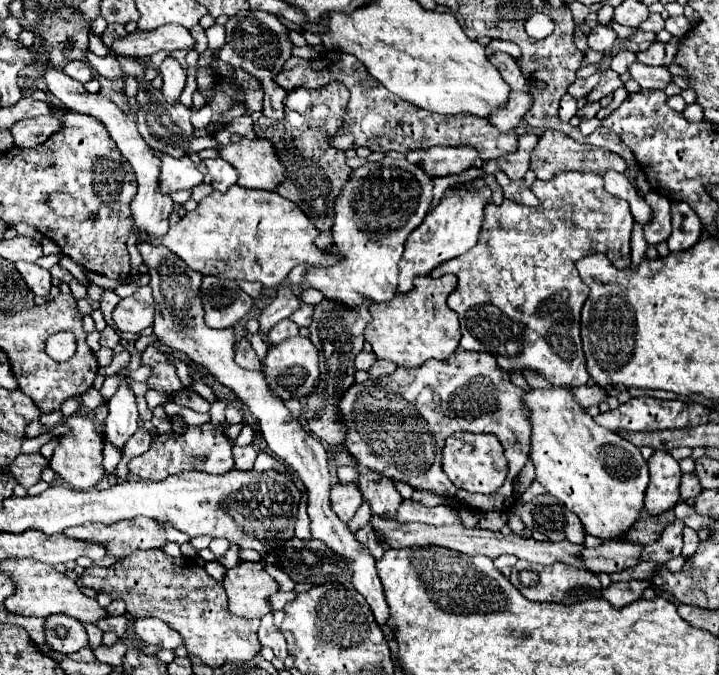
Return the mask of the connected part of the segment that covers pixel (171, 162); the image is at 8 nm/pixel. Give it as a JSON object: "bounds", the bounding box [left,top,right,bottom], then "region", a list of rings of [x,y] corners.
{"bounds":[160,157,204,193],"region":[[[160,157],[162,159],[162,173],[160,173],[160,191],[172,193],[180,189],[192,189],[202,183],[204,175],[198,171],[196,163],[190,157],[174,158]]]}

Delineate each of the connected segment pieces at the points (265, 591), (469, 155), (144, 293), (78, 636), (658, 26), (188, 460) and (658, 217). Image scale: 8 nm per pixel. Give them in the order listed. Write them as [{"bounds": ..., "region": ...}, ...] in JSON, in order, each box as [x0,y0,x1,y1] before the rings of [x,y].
[{"bounds":[224,563,278,619],"region":[[[238,563],[226,571],[224,589],[228,607],[234,615],[254,619],[272,613],[270,595],[278,591],[278,583],[266,573],[262,563]]]},{"bounds":[406,147,478,177],"region":[[[432,147],[426,151],[410,151],[406,161],[418,165],[430,177],[442,177],[470,169],[476,157],[478,155],[472,147]]]},{"bounds":[112,287,154,333],"region":[[[138,287],[138,291],[122,299],[112,311],[112,319],[120,331],[142,333],[146,327],[152,327],[154,321],[154,299],[150,287]]]},{"bounds":[44,615,88,655],"region":[[[68,615],[46,617],[44,637],[46,637],[46,643],[62,655],[76,653],[78,649],[88,645],[88,635],[84,625]]]},{"bounds":[640,13,664,33],"region":[[[650,13],[650,17],[640,25],[642,31],[652,31],[652,33],[658,33],[664,29],[664,19],[658,15],[658,13]]]},{"bounds":[128,407,234,481],"region":[[[156,407],[152,417],[152,425],[156,431],[156,437],[152,439],[150,449],[140,455],[134,457],[128,463],[130,473],[138,475],[140,479],[148,479],[148,481],[160,481],[166,479],[168,475],[180,473],[180,471],[204,471],[204,473],[214,473],[214,475],[222,475],[234,469],[234,455],[232,455],[232,441],[224,435],[224,427],[220,425],[198,425],[198,427],[184,427],[182,433],[172,431],[172,421],[166,415],[164,407]]]},{"bounds":[644,191,670,245],"region":[[[650,191],[644,199],[652,207],[652,223],[644,227],[644,235],[648,245],[658,245],[670,235],[670,201],[658,191]]]}]

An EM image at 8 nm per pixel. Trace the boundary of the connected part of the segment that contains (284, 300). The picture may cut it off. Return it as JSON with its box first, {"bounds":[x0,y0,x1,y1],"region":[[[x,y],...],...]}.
{"bounds":[258,285,300,335],"region":[[[288,285],[279,286],[274,301],[272,301],[272,303],[260,313],[260,317],[258,317],[260,331],[262,331],[264,335],[268,335],[268,331],[270,331],[278,321],[290,317],[290,315],[298,309],[298,305],[300,305],[300,299],[292,293],[290,287],[288,287]]]}

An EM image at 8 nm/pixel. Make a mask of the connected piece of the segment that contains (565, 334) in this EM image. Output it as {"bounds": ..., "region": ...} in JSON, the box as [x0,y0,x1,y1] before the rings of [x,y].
{"bounds":[432,171,634,387],"region":[[[566,171],[548,183],[534,181],[532,191],[540,199],[538,207],[518,205],[510,199],[504,199],[500,207],[490,203],[484,209],[478,245],[438,265],[432,275],[454,273],[458,277],[458,287],[448,297],[448,307],[460,315],[460,345],[464,349],[488,351],[498,361],[498,367],[508,373],[532,369],[552,385],[576,387],[584,385],[590,375],[580,341],[580,309],[588,297],[588,287],[578,279],[574,263],[592,253],[611,253],[613,265],[626,269],[630,265],[630,233],[634,223],[628,203],[610,195],[598,173]]]}

